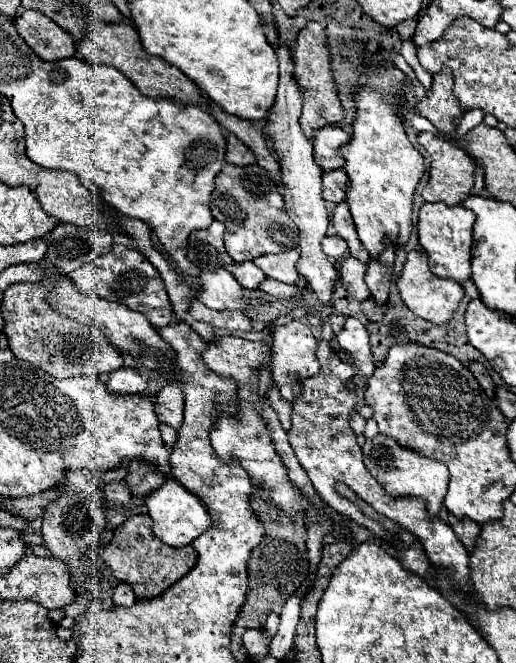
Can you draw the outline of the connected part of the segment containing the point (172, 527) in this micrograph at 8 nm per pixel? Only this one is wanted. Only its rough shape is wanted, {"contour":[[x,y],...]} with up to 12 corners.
{"contour":[[172,478],[144,494],[156,534],[176,548],[210,526],[196,496]]}

